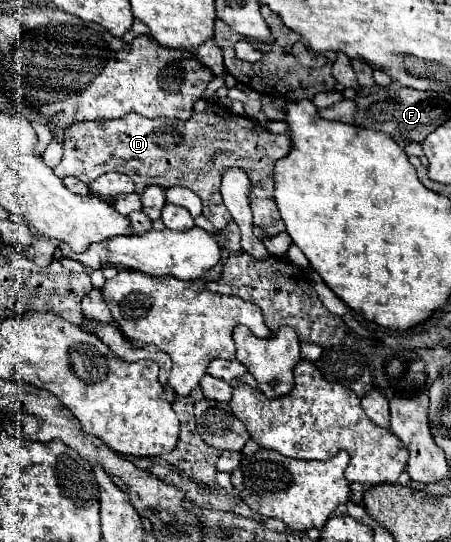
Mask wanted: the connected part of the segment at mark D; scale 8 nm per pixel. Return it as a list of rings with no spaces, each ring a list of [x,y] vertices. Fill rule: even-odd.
[[[196,109],[192,119],[146,119],[142,115],[126,115],[112,121],[80,121],[68,127],[64,133],[64,157],[54,167],[58,177],[74,175],[86,185],[96,177],[116,171],[134,175],[134,183],[142,189],[146,185],[162,187],[188,187],[202,199],[202,215],[216,227],[224,229],[230,221],[230,213],[220,195],[220,181],[226,169],[238,167],[250,179],[250,207],[254,215],[254,227],[260,227],[266,237],[274,237],[284,231],[284,223],[274,203],[272,169],[278,159],[290,153],[292,141],[288,133],[274,135],[254,119],[228,115],[218,117],[214,113]]]

